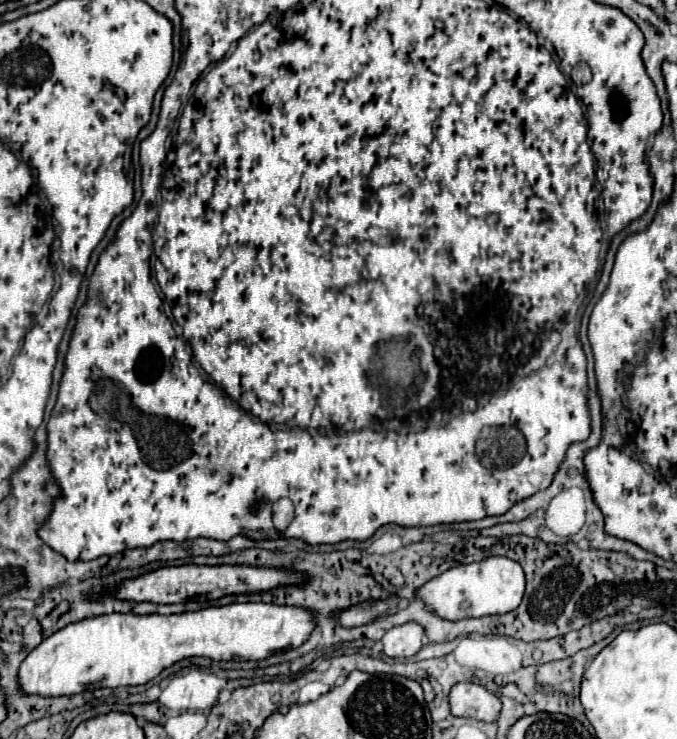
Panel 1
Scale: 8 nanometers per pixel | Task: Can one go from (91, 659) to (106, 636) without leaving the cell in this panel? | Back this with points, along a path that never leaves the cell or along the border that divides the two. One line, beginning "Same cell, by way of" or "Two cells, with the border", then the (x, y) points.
Same cell, by way of (104, 650)

